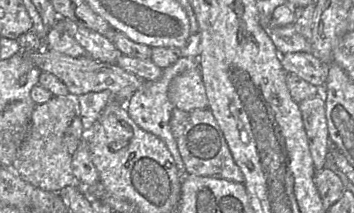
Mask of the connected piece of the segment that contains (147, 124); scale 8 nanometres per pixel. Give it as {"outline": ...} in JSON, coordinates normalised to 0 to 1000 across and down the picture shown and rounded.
{"outline":[[[508,268],[483,310],[458,324],[452,366],[432,380],[410,376],[401,404],[356,479],[356,512],[373,563],[404,610],[449,643],[480,709],[500,793],[508,803],[514,840],[525,826],[520,761],[511,742],[500,671],[480,606],[477,568],[483,531],[494,507],[475,460],[475,413],[483,376],[514,338],[548,319],[562,319],[562,268]]]}

